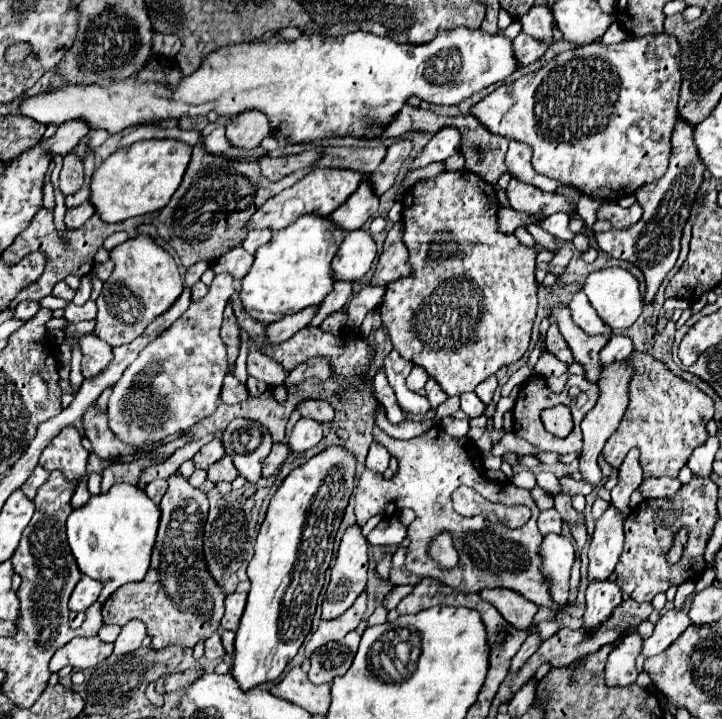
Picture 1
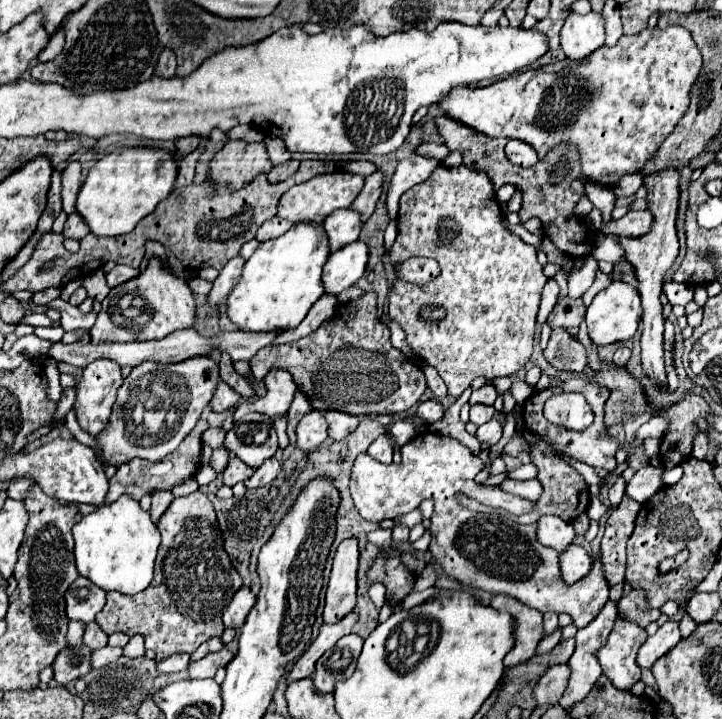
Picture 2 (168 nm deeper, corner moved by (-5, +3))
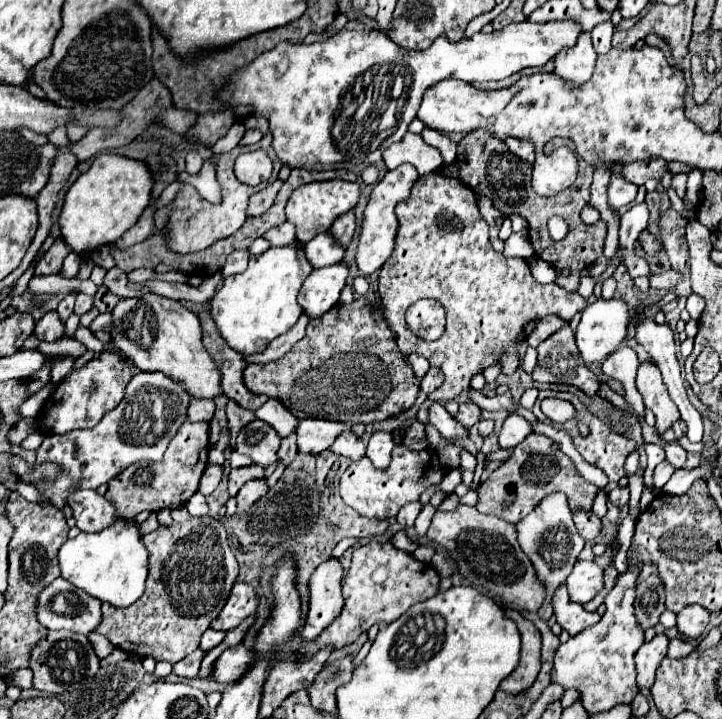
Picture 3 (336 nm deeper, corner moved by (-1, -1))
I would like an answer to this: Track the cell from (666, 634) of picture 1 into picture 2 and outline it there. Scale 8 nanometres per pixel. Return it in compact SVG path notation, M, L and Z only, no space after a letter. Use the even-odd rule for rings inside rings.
M667 620L663 626L659 626L657 634L651 636L651 638L647 638L645 644L639 648L637 664L639 664L641 668L651 668L653 662L655 662L657 658L661 658L663 654L667 654L671 648L675 648L679 640L681 640L679 622Z

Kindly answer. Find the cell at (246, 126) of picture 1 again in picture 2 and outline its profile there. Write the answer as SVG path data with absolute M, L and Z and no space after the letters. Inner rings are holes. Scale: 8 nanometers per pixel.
M231 140L211 160L209 174L215 184L229 184L239 190L259 172L269 172L272 167L264 142Z

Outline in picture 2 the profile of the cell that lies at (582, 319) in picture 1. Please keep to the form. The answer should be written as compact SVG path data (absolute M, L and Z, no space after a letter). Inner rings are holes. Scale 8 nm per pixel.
M565 298L559 302L551 316L549 322L553 328L579 328L581 322L585 322L585 304L581 298Z

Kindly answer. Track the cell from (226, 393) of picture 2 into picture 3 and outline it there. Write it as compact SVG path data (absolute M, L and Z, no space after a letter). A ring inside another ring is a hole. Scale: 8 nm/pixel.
M191 400L189 410L187 410L187 420L189 422L201 422L201 420L211 420L215 412L215 402L213 400Z

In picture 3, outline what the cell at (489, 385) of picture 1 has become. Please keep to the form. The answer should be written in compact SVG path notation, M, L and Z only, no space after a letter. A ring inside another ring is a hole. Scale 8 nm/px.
M469 402L469 404L461 404L459 406L459 410L457 410L457 414L453 416L463 428L471 428L475 422L479 422L481 420L481 408L477 406L477 404L473 404L473 402Z

